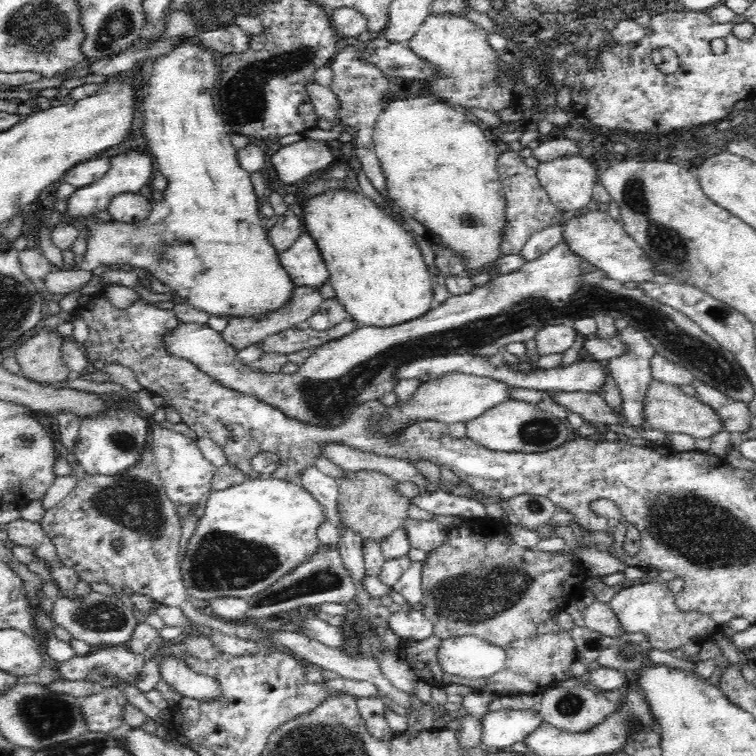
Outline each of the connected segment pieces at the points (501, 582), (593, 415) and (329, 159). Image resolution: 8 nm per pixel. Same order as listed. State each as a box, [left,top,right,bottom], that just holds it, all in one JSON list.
[[405,518,616,697],[544,391,619,424],[271,136,338,184]]

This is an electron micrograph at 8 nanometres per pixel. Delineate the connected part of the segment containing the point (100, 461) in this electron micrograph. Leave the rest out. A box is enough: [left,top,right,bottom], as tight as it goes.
[76,414,149,477]

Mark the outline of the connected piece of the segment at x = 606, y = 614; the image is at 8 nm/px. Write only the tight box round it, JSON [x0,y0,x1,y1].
[584,601,629,640]

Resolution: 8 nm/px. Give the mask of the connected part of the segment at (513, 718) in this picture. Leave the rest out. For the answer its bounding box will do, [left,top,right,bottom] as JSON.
[479,710,542,753]

